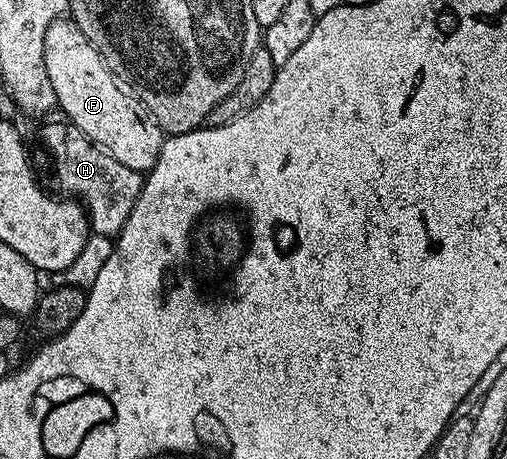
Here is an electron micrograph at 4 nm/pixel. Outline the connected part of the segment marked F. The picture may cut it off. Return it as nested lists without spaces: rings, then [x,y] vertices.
[[[62,18],[51,22],[51,26],[47,28],[47,38],[43,42],[43,50],[47,62],[47,78],[51,78],[57,108],[65,111],[64,119],[68,123],[79,126],[79,130],[83,130],[83,134],[87,134],[87,138],[91,138],[95,146],[111,154],[115,162],[123,162],[123,166],[131,166],[131,170],[142,174],[149,173],[159,158],[159,150],[163,143],[161,128],[153,121],[152,114],[145,109],[145,103],[134,96],[132,91],[122,84],[114,76],[113,71],[105,65],[105,60],[99,54],[99,50],[91,46],[83,30],[79,30],[79,26],[72,18]]]

